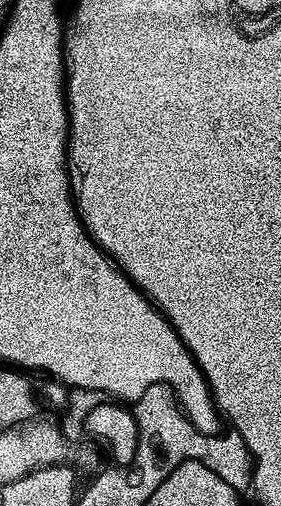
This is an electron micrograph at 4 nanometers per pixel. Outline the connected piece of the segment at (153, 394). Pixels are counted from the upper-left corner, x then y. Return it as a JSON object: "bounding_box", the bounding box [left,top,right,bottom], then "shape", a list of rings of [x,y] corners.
{"bounding_box":[133,385,249,489],"shape":[[[162,385],[145,387],[145,395],[141,395],[141,399],[134,402],[133,412],[139,428],[139,446],[135,452],[133,468],[142,471],[143,485],[147,485],[147,489],[155,489],[160,481],[173,471],[175,461],[181,464],[192,456],[199,457],[199,461],[207,461],[211,469],[221,474],[224,454],[227,456],[227,473],[223,473],[223,477],[227,477],[231,485],[243,485],[243,481],[246,481],[245,471],[249,461],[245,461],[246,453],[243,445],[240,444],[240,439],[231,431],[217,436],[214,440],[199,437],[176,412],[177,406],[172,402],[171,393]]]}

